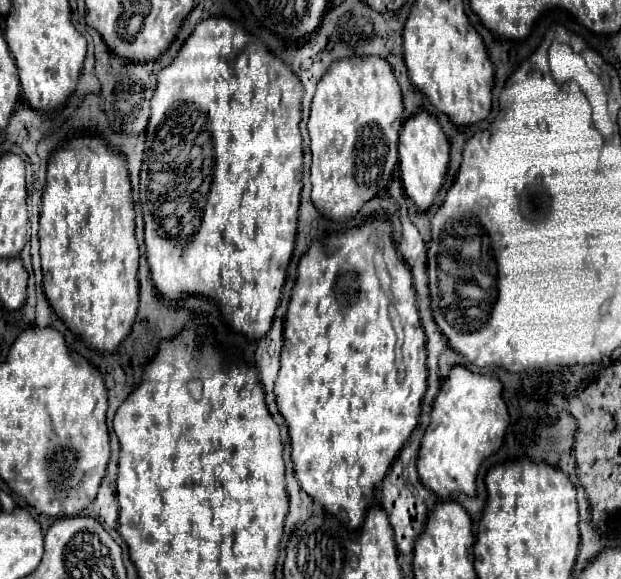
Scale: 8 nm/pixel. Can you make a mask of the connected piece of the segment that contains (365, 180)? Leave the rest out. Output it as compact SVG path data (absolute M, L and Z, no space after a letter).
M342 58L328 68L328 74L324 74L316 86L308 120L312 138L312 202L318 212L330 220L346 222L354 218L368 200L386 190L398 164L398 136L404 122L402 116L402 90L384 58Z

